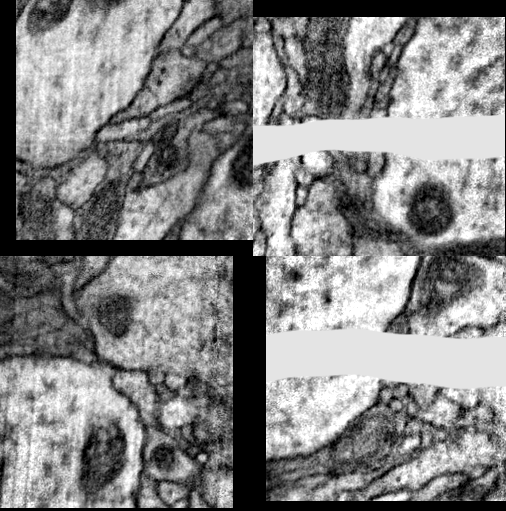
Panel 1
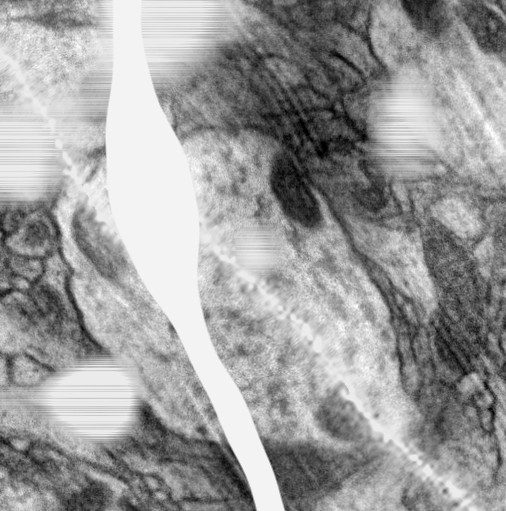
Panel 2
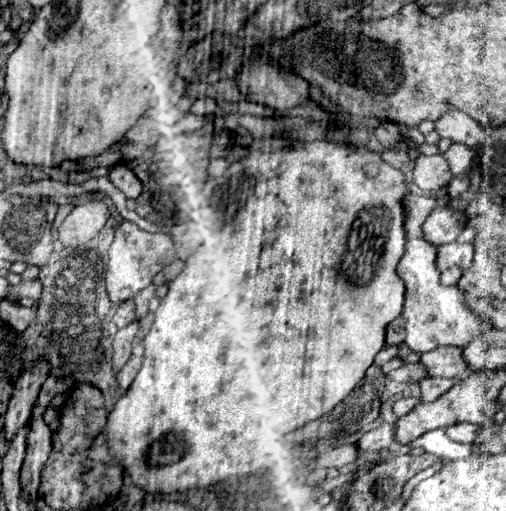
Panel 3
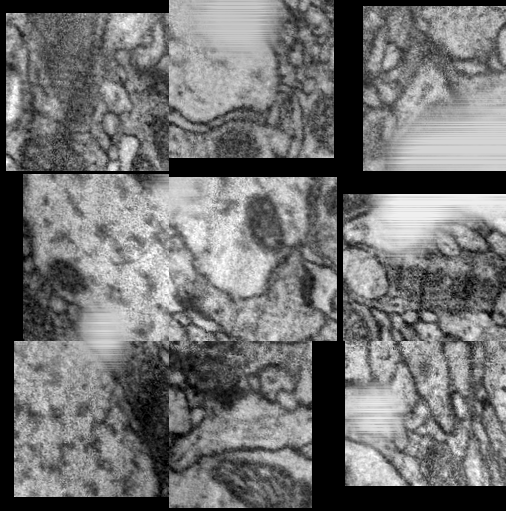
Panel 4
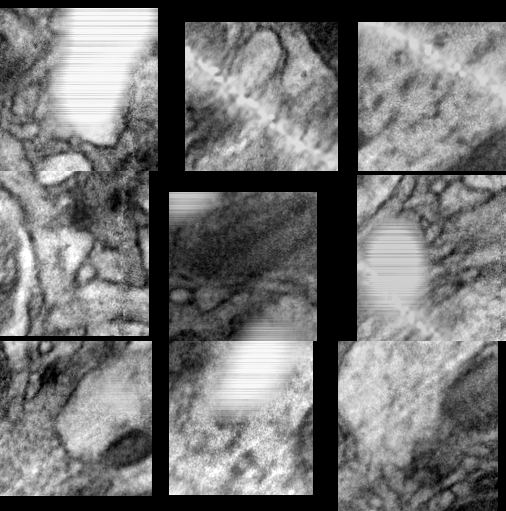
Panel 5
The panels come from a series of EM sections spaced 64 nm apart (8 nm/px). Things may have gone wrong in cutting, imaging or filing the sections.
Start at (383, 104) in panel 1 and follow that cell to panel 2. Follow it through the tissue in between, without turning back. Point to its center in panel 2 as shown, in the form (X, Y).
(404, 349)

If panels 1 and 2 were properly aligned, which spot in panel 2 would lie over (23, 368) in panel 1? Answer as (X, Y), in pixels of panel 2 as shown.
(246, 138)

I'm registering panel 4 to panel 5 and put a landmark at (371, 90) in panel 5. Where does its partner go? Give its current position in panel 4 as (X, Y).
(219, 189)

